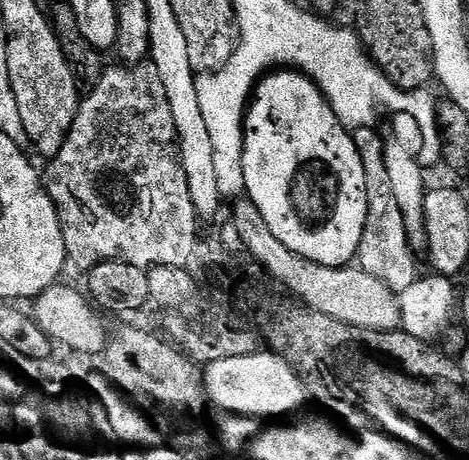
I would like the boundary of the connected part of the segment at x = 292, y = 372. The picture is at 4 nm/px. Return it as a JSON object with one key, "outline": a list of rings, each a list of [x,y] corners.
{"outline":[[[272,351],[208,362],[203,369],[203,389],[220,410],[258,419],[288,418],[285,417],[288,413],[304,407],[307,398],[307,386],[301,374],[284,357]]]}

